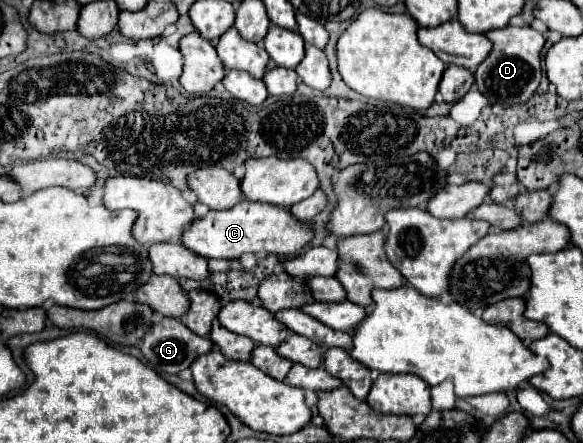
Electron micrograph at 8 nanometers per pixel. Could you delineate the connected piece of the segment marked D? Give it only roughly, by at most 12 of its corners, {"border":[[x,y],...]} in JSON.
{"border":[[530,26],[486,32],[492,52],[474,84],[492,106],[528,102],[544,36]]}

